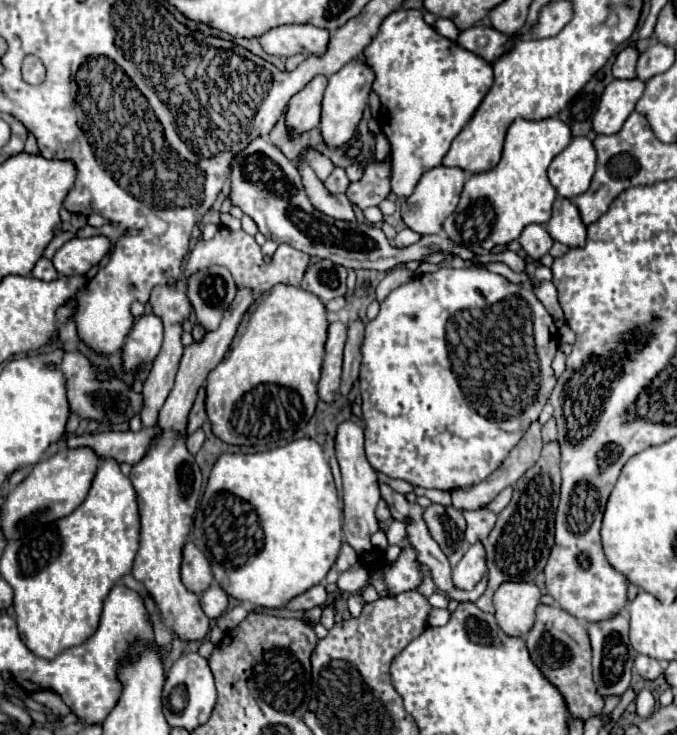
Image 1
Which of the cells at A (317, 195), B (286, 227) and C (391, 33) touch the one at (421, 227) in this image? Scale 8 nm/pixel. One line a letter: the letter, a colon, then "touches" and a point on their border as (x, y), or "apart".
A: apart
B: touches (432, 234)
C: touches (419, 181)

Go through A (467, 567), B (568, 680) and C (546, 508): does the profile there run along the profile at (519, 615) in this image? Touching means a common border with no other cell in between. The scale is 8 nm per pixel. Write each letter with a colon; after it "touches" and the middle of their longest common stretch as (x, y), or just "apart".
A: apart
B: touches (534, 620)
C: touches (508, 581)

